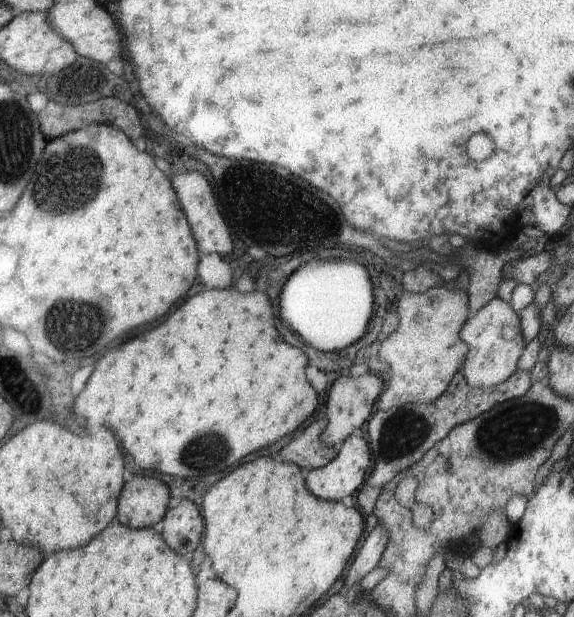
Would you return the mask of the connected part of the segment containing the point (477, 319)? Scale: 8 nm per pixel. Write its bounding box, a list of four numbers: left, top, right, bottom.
[458,297,526,388]

